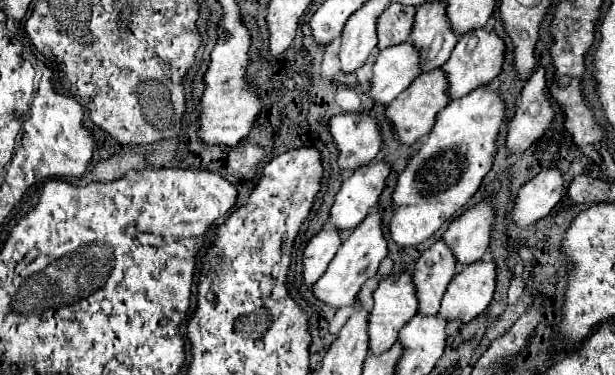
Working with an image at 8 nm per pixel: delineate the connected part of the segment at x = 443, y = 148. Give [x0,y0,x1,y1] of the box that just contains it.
[389,88,505,246]

